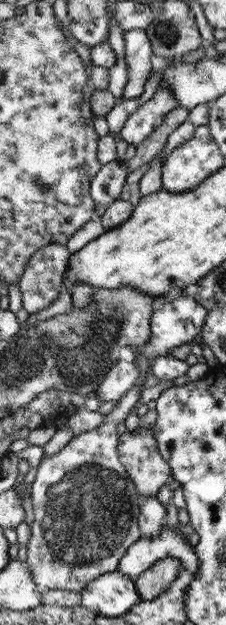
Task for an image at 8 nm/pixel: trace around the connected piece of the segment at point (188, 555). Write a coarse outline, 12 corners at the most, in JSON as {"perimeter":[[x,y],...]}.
{"perimeter":[[163,525],[141,538],[120,560],[119,571],[134,582],[161,558],[172,556],[195,580],[199,555],[178,530]]}

